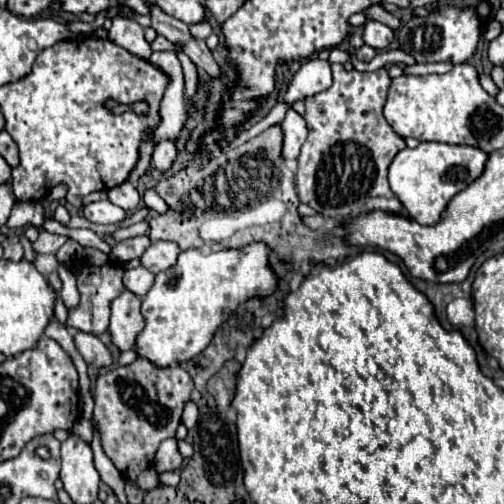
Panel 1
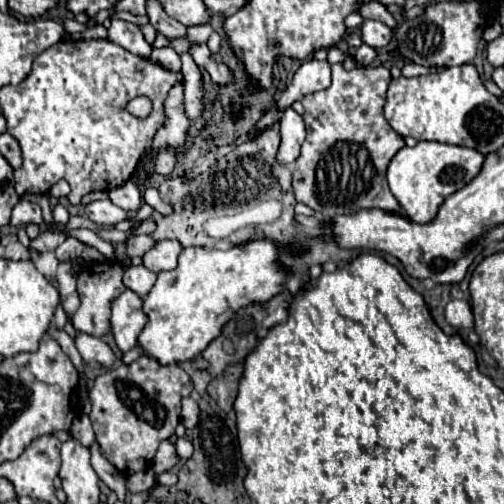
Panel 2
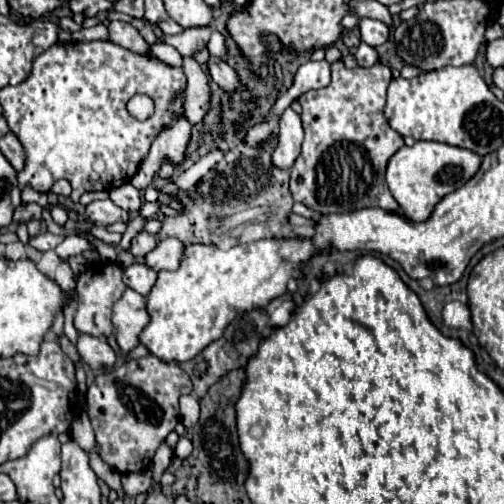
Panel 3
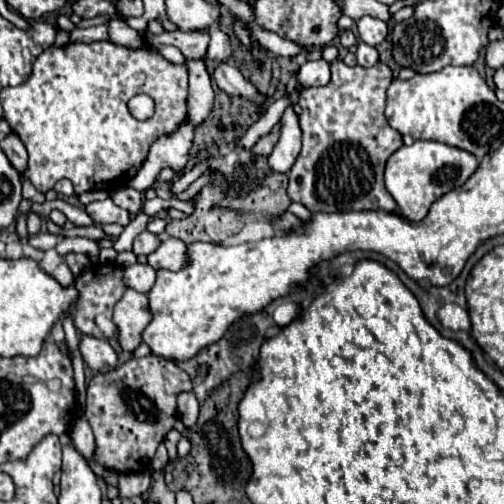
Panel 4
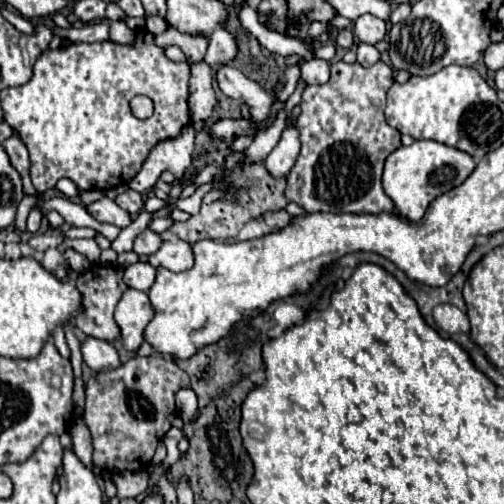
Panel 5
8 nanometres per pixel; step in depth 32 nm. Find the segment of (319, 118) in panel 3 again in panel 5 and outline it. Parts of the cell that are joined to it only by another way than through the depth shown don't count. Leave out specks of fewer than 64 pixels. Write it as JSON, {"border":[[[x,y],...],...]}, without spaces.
{"border":[[[358,62],[332,64],[332,74],[326,84],[306,86],[300,100],[300,116],[296,130],[300,134],[300,154],[294,168],[288,174],[288,184],[284,196],[290,202],[296,202],[306,212],[332,212],[332,214],[380,214],[394,212],[392,200],[382,190],[382,168],[388,154],[392,154],[402,142],[400,132],[390,128],[384,118],[386,92],[392,86],[392,70],[384,62],[376,62],[370,68],[360,66]]]}

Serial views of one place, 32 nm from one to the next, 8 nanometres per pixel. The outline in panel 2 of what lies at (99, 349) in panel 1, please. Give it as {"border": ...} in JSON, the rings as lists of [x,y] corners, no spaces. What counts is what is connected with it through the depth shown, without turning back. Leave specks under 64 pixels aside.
{"border":[[[80,332],[76,336],[76,348],[82,360],[92,368],[110,368],[114,364],[114,352],[106,342],[102,342],[96,336]]]}

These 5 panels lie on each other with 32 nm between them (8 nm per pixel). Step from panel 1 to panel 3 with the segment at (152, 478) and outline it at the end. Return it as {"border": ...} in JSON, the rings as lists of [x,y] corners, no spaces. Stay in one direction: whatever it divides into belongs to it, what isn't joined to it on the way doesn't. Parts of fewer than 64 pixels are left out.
{"border":[[[134,472],[134,474],[122,474],[122,490],[124,496],[138,496],[142,492],[148,492],[152,486],[152,472]]]}

